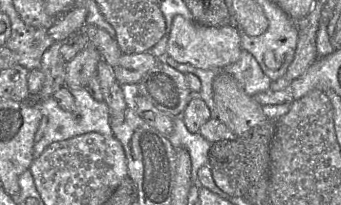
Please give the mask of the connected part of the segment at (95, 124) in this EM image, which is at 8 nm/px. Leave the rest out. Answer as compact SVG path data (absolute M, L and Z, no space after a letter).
M85 88L70 89L70 92L75 100L75 109L73 112L62 110L53 96L46 100L42 100L41 109L43 114L47 116L48 122L44 136L40 141L34 144L34 159L38 158L47 147L55 142L60 142L90 132L101 133L108 137L113 135L107 104L104 101L95 100Z

